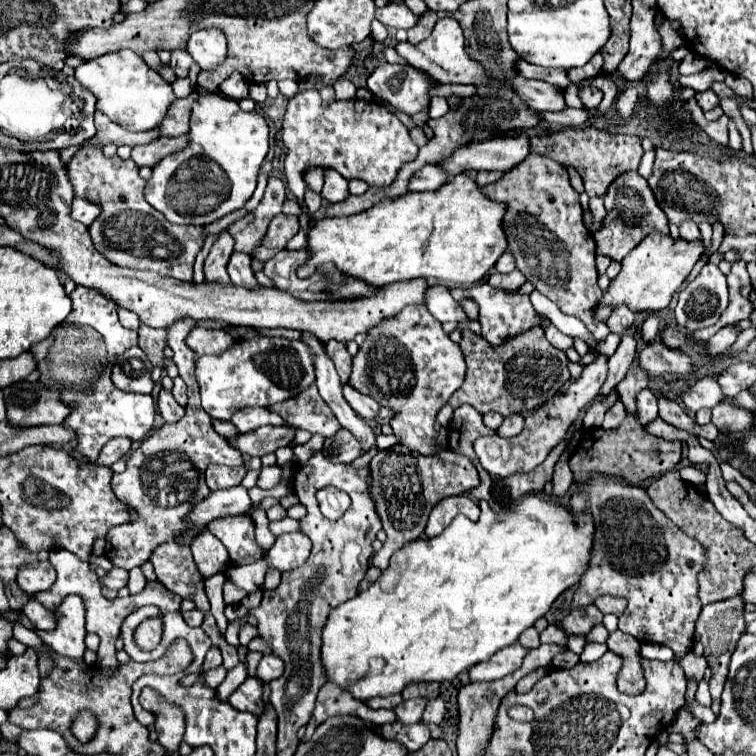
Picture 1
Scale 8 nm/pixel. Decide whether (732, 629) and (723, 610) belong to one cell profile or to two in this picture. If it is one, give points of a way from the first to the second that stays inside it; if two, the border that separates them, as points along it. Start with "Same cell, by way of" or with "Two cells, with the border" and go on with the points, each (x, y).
Same cell, by way of (726, 620)

